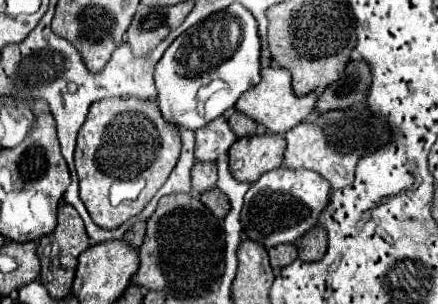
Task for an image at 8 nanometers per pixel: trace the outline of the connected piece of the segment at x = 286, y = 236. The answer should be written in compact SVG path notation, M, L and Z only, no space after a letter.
M285 165L267 171L255 181L247 195L245 207L241 211L241 223L245 237L261 243L265 249L271 249L279 243L295 243L303 237L319 219L319 213L327 207L331 197L329 181L309 169L289 169Z

